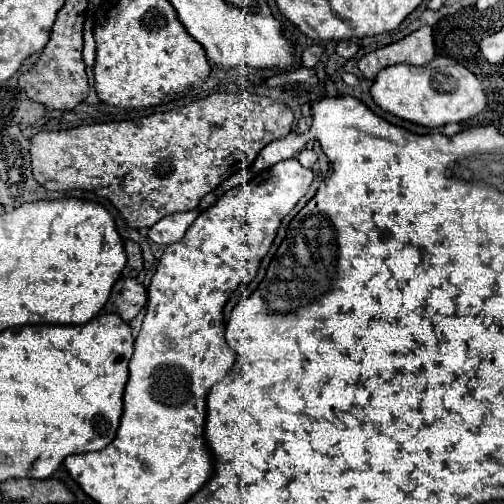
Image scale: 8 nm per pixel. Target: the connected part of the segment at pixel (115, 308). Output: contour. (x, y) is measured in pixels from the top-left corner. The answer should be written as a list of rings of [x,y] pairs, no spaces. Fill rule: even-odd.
[[[120,278],[112,288],[104,312],[118,314],[124,322],[130,322],[144,308],[146,300],[146,288],[136,278]]]

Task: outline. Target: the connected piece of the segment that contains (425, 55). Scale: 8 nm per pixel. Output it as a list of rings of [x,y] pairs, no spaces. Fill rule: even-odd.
[[[422,26],[410,36],[406,36],[400,42],[394,42],[386,48],[380,48],[376,52],[366,54],[358,68],[368,78],[374,80],[376,74],[392,64],[426,64],[434,58],[434,40],[432,40],[432,28]]]

